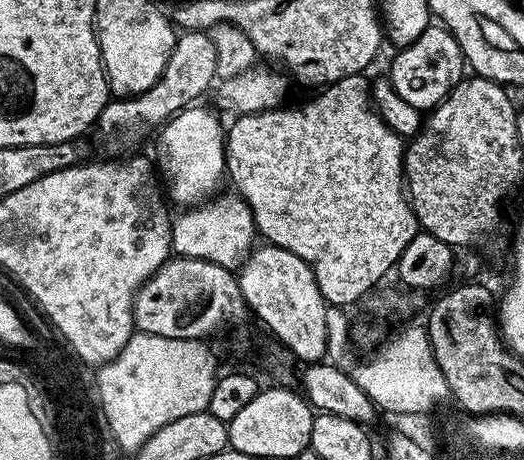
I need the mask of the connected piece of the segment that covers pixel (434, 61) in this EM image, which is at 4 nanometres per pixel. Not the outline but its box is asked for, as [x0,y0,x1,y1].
[389,24,465,112]

